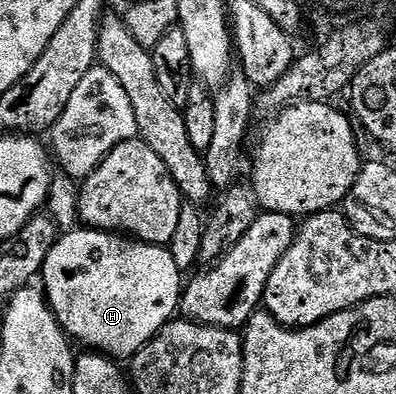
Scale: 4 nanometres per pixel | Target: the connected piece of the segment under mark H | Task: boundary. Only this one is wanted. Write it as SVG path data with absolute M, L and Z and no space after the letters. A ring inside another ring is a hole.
M77 227L62 232L39 274L40 280L45 280L43 292L49 308L66 334L74 342L82 341L86 350L114 359L132 359L164 325L174 320L181 304L181 269L169 251L166 246L149 245L117 231Z

